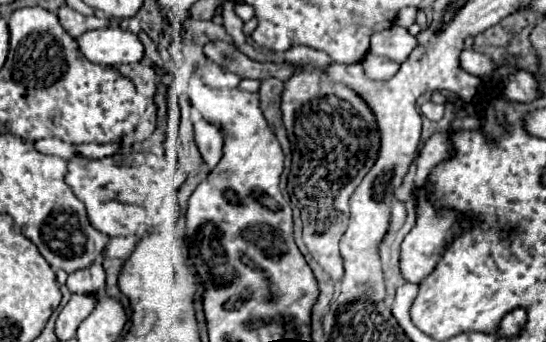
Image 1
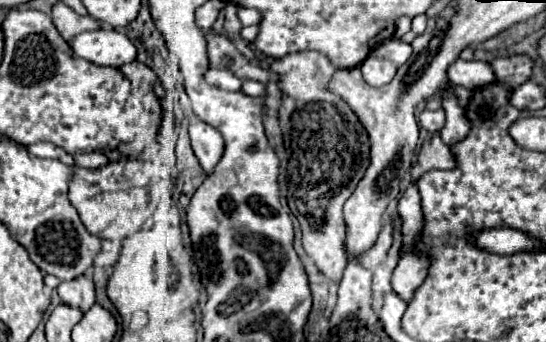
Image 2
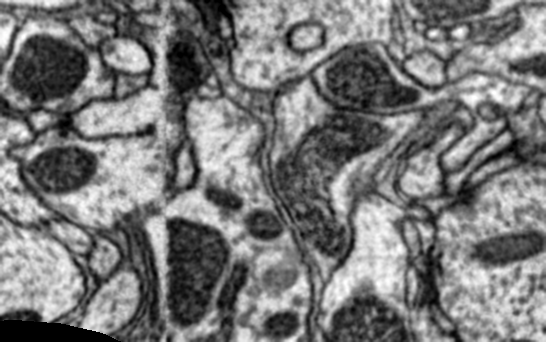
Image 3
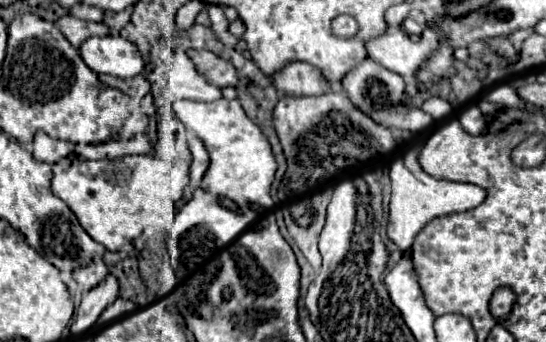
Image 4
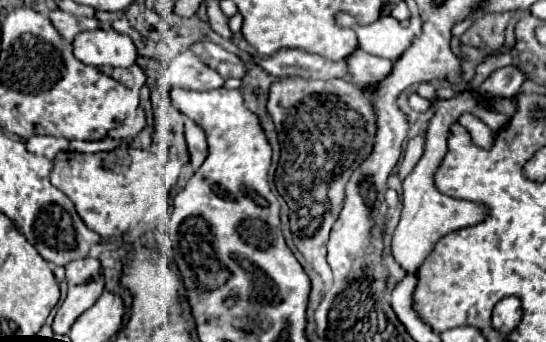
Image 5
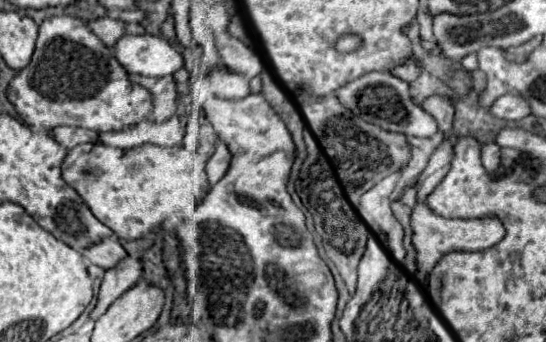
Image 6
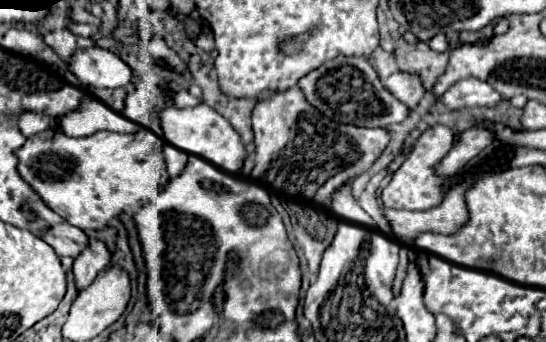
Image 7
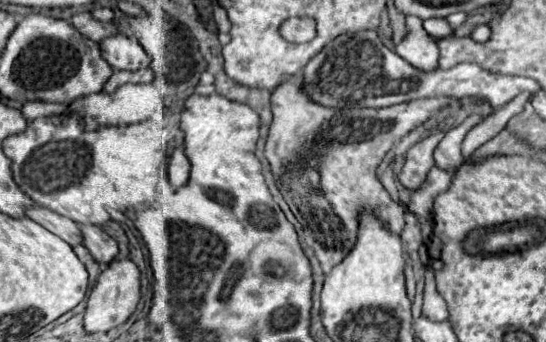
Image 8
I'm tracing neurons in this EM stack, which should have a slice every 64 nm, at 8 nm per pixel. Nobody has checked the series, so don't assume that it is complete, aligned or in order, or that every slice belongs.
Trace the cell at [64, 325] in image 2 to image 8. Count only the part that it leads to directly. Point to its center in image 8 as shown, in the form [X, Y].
[104, 249]

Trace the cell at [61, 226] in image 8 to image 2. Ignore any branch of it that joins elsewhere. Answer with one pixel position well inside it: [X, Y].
[82, 293]

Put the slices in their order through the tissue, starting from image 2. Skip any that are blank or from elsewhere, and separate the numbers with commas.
2, 1, 5, 4, 6, 7, 3, 8

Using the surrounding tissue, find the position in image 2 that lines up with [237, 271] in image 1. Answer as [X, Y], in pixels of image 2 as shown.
[230, 276]

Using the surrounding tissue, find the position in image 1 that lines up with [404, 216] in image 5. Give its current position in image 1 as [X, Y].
[411, 222]

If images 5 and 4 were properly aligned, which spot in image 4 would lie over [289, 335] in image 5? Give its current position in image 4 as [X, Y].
[283, 322]

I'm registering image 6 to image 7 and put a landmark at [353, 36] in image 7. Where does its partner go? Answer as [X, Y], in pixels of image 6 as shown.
[384, 52]

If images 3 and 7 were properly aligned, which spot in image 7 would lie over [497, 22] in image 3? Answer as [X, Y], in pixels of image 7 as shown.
[479, 29]

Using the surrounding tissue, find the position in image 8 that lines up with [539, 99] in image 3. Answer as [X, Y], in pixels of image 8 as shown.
[535, 90]

